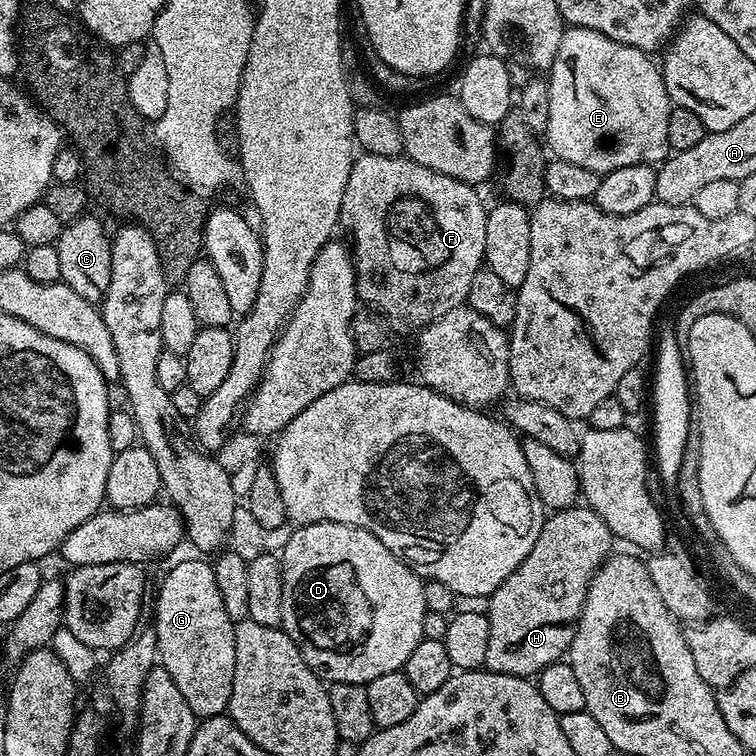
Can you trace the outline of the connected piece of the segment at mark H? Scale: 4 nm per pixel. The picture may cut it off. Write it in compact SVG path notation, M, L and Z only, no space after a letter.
M573 506L571 508L562 508L553 511L544 521L542 530L538 534L538 542L534 542L534 550L530 550L530 554L526 554L526 558L522 558L518 570L514 570L514 574L510 574L510 578L506 578L506 582L502 582L502 586L498 586L498 590L493 592L490 597L489 610L486 613L488 621L490 622L490 643L486 649L484 668L489 672L497 672L498 674L510 674L511 676L532 678L546 666L563 661L568 655L568 647L576 633L574 625L580 618L580 610L584 605L588 584L592 581L592 576L598 571L600 565L608 559L610 553L613 551L612 544L614 545L612 531L606 526L606 522L602 522L602 518L593 508L587 506Z

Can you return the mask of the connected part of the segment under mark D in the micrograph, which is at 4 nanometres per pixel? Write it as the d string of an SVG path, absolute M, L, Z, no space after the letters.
M322 522L321 524L306 524L295 529L290 542L286 543L282 559L282 627L289 638L298 646L302 658L309 668L316 671L316 675L325 681L337 684L338 682L350 682L351 684L368 685L374 678L382 678L382 674L399 672L403 669L406 658L414 651L414 646L424 639L422 622L424 614L428 611L426 599L423 598L423 586L425 581L417 576L409 564L399 560L374 534L370 534L361 528L355 528L349 524L338 522Z

